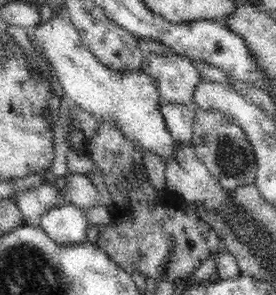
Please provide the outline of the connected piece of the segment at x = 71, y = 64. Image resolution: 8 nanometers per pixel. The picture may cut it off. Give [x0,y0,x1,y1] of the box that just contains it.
[28,17,185,168]

